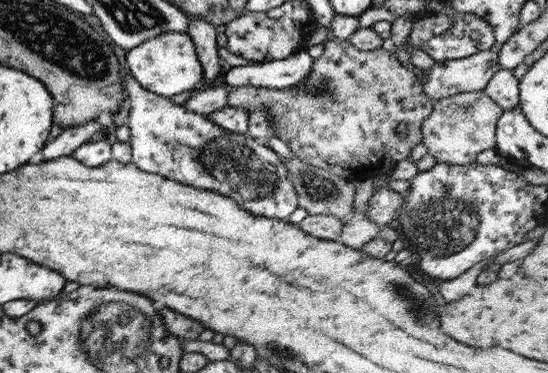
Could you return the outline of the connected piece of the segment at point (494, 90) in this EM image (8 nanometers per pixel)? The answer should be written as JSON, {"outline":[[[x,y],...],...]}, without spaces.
{"outline":[[[498,69],[483,89],[502,111],[514,108],[519,101],[519,80],[512,75],[512,70]]]}

